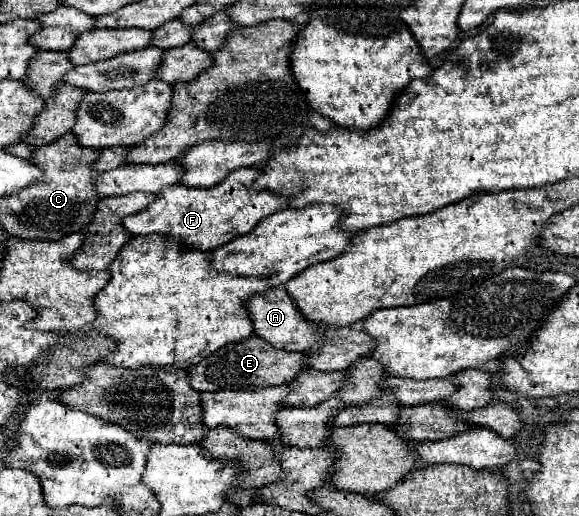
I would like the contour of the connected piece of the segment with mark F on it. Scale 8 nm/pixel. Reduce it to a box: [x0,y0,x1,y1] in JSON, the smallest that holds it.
[123,167,289,251]

